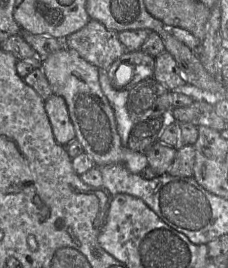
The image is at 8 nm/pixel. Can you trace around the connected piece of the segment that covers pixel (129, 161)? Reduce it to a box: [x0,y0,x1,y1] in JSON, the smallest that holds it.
[39,47,148,175]

